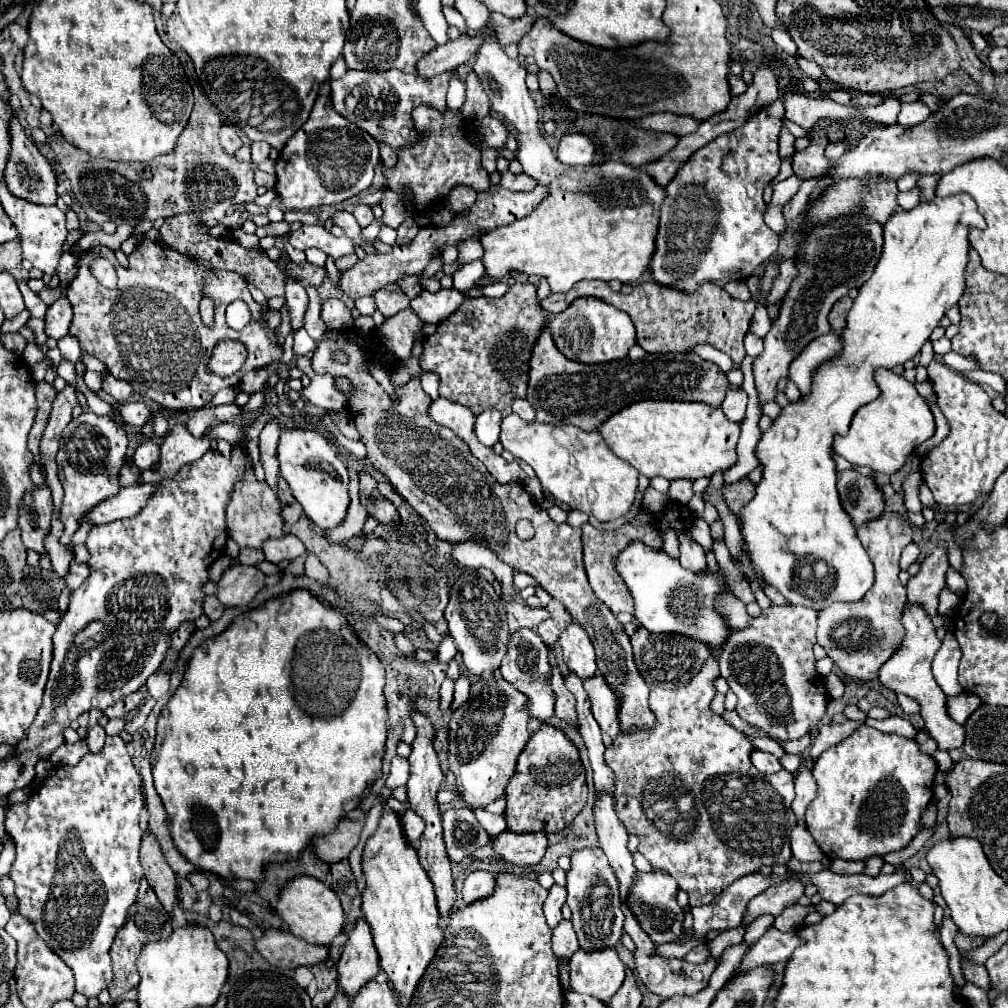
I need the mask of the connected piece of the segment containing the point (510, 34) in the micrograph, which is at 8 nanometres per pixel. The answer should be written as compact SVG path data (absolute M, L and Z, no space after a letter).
M492 13L490 27L494 25L500 45L506 47L510 43L518 43L532 29L534 21L536 21L536 17L530 17L530 13L522 15L520 19L510 19L510 17L502 17L500 13Z

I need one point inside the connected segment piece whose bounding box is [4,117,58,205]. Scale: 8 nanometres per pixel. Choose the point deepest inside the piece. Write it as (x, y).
(28, 174)

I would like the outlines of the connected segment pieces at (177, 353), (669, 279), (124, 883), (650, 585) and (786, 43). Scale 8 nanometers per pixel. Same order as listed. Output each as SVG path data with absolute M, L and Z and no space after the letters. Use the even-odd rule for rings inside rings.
M144 241L140 249L134 249L128 255L128 267L120 265L106 247L90 249L78 265L78 275L66 289L66 297L74 309L68 333L78 337L80 347L98 357L110 375L132 383L134 393L140 393L166 409L202 409L220 389L236 387L248 371L262 369L282 357L282 349L276 343L280 313L268 309L268 329L262 329L258 323L260 305L252 299L248 283L236 273L212 273L206 267L202 269L178 251L164 249L158 241ZM96 255L104 255L104 259L114 265L118 275L116 289L108 289L94 279L90 265ZM202 295L208 295L214 301L212 325L204 325L200 319L198 303ZM234 299L242 299L250 307L252 321L242 331L230 329L224 319L224 311ZM222 339L240 341L248 351L242 369L230 377L218 377L208 371L210 355Z
M776 99L774 103L762 107L758 113L750 115L748 121L734 129L732 133L720 135L710 145L704 145L678 169L676 177L666 187L666 199L660 213L660 229L656 237L656 253L650 263L652 279L694 293L704 281L736 279L744 277L738 271L754 271L762 265L776 249L780 237L764 223L766 203L762 199L764 187L778 175L778 135L784 117L784 103Z
M120 735L106 737L104 747L98 753L84 755L78 765L56 765L52 771L56 771L56 773L50 773L44 779L42 787L34 795L30 795L28 801L24 801L24 803L12 803L6 809L6 831L10 833L10 837L14 839L14 845L16 845L16 859L12 863L10 877L16 883L16 895L18 895L18 901L20 901L18 913L22 913L24 917L28 917L34 923L38 935L46 941L46 945L54 953L58 953L64 959L64 963L74 971L76 991L90 999L90 997L98 997L98 993L104 991L110 985L110 981L112 981L114 973L112 973L112 963L110 963L108 951L110 951L110 945L114 941L116 931L124 925L126 913L128 913L130 905L136 901L136 895L138 895L138 885L140 885L140 877L142 877L142 867L140 867L140 861L138 861L142 831L140 831L138 819L140 819L142 809L146 807L144 793L142 793L142 777L132 767L132 759L130 759L130 755L126 751L126 743L124 743L124 739Z
M642 541L628 543L614 563L626 589L630 589L630 595L634 597L634 617L640 627L650 633L678 633L694 637L694 641L710 645L712 651L722 649L722 643L726 643L726 637L732 633L724 617L714 609L716 597L722 591L730 591L722 569L718 569L718 577L714 577L710 569L706 573L690 573L690 569L682 569L676 557L670 557L664 549L652 549Z
M774 29L771 31L771 37L779 49L790 55L797 54L797 46L787 32L782 29Z

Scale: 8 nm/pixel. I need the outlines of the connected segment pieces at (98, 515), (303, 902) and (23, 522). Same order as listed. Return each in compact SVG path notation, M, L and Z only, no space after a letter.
M158 483L122 487L116 497L110 497L108 501L94 507L86 515L86 521L100 525L100 523L112 523L118 519L134 517L136 513L140 513L146 507L146 501L156 493L156 489L158 489Z
M302 875L302 877L294 877L292 881L288 881L288 885L282 889L280 893L280 901L276 905L278 915L284 919L284 923L288 925L288 929L308 941L308 943L316 943L316 945L330 945L332 939L344 931L344 911L340 905L338 895L326 887L322 881Z
M38 487L36 491L26 493L20 505L20 519L18 519L26 549L32 549L36 553L46 553L44 537L46 533L50 533L52 511L54 505L48 487Z

